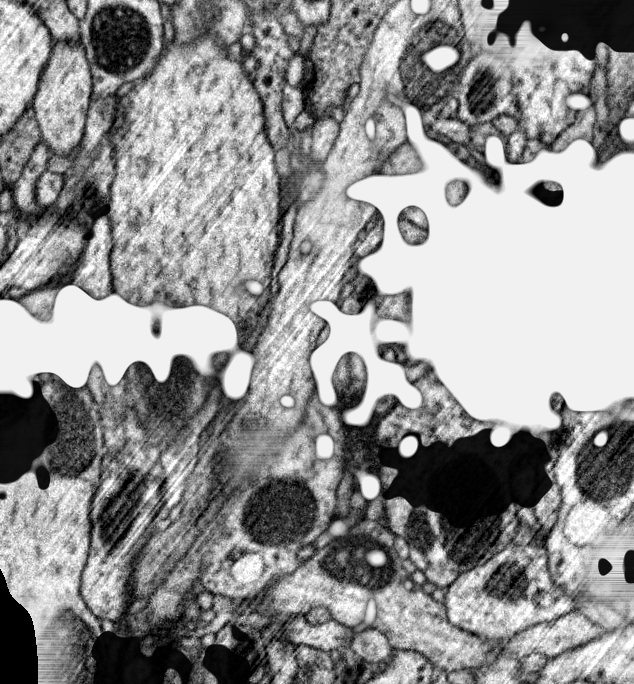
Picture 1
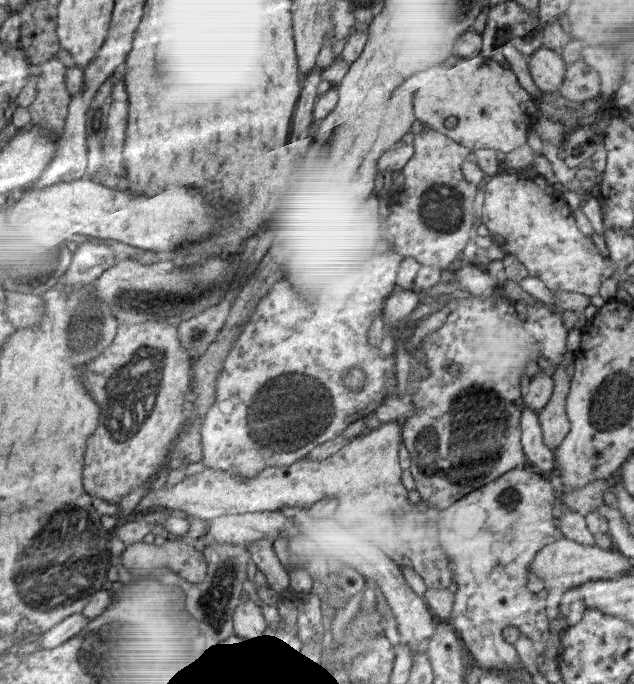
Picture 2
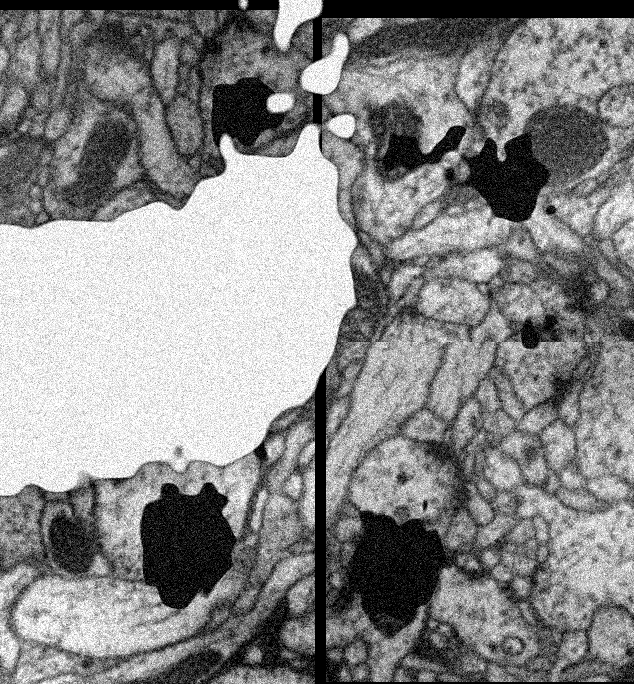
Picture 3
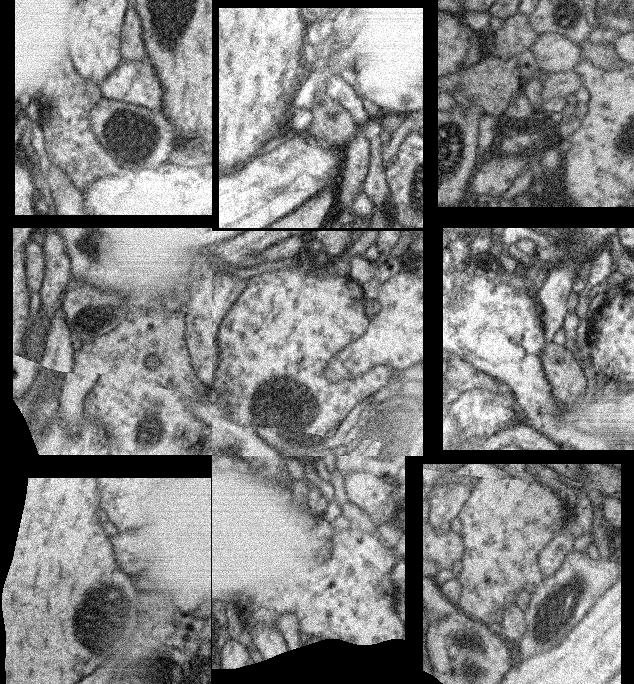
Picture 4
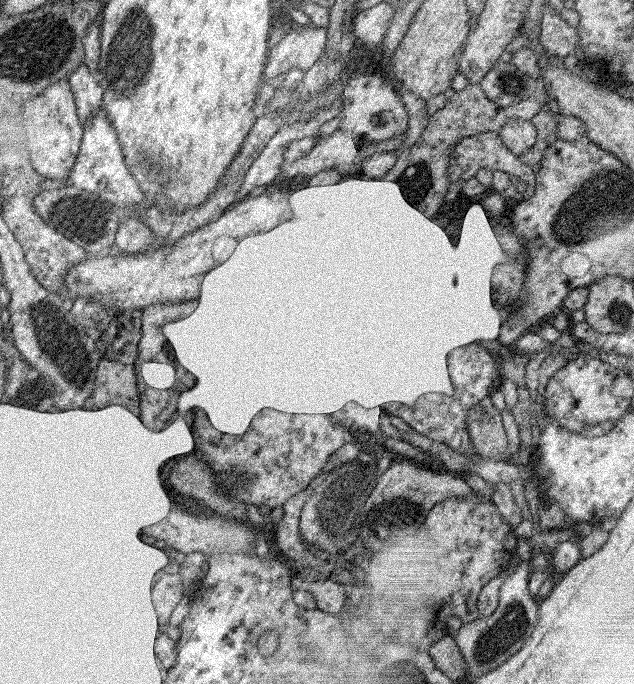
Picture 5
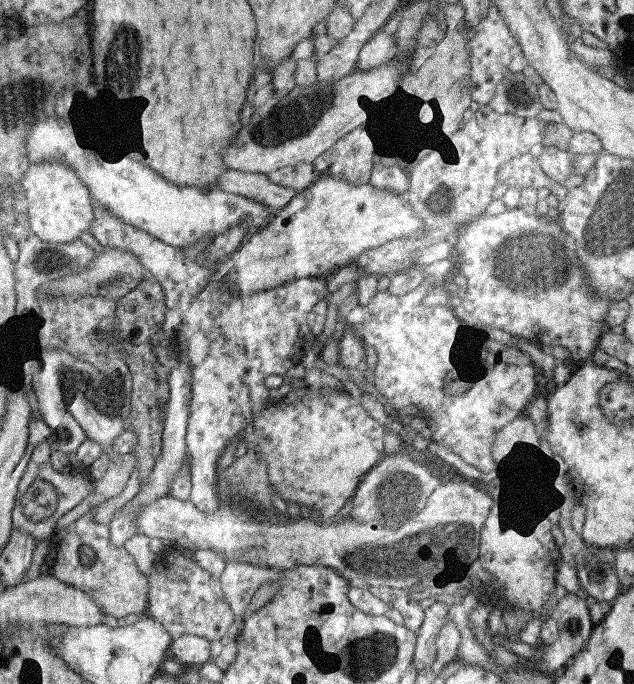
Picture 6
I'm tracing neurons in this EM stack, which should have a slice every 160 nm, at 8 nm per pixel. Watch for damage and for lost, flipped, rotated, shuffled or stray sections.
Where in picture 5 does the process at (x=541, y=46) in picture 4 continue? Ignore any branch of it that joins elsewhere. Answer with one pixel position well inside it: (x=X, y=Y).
(x=519, y=136)

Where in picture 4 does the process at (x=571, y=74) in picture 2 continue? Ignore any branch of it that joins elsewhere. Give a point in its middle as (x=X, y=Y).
(x=567, y=15)

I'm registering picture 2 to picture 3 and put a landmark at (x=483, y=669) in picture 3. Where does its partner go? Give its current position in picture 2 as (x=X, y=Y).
(x=532, y=279)

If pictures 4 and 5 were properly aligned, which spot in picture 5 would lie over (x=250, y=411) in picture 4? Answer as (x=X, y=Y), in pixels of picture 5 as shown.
(x=210, y=482)

